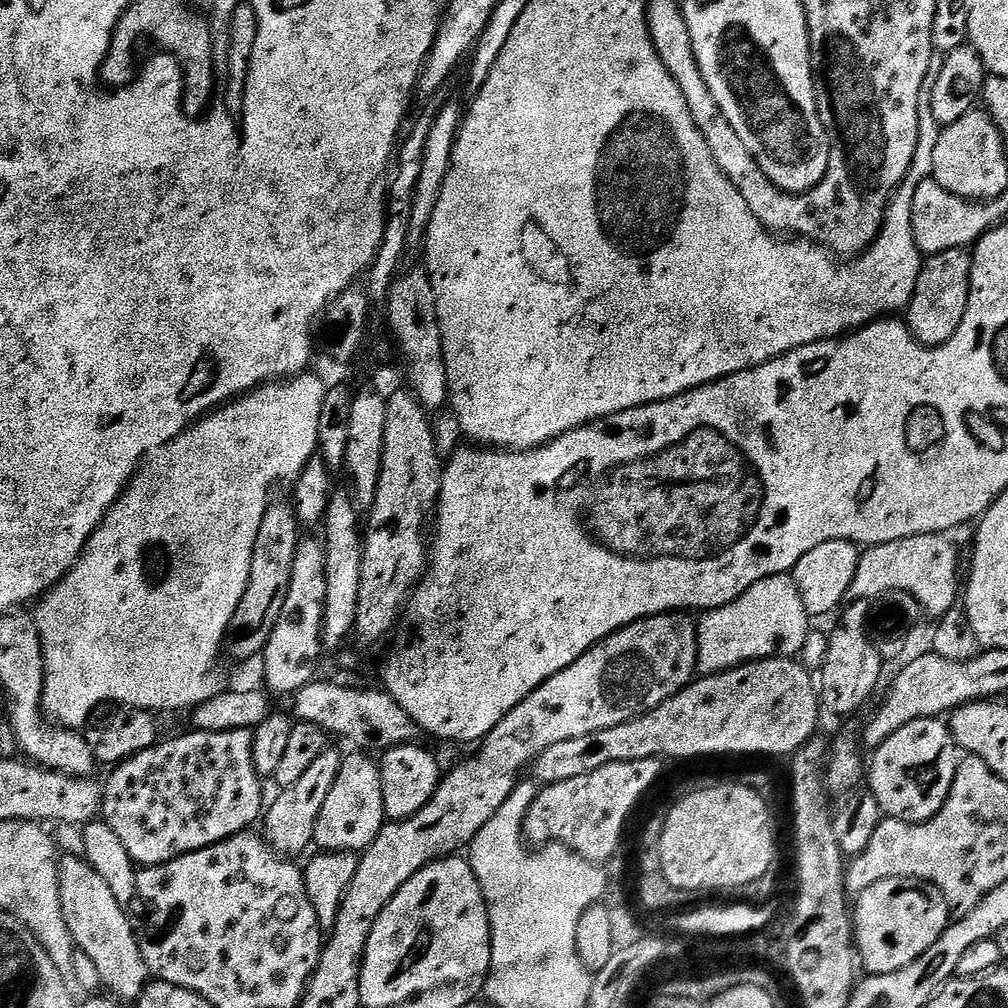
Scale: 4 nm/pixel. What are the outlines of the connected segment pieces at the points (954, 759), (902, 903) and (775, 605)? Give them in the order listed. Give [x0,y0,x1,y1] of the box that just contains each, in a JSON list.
[[866,719,958,824],[854,878,950,976],[696,575,810,677]]

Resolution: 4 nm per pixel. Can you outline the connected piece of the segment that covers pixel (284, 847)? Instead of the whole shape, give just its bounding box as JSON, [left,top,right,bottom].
[262,750,341,858]

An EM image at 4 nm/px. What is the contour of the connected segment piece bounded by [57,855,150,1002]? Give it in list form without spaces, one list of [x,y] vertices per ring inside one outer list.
[[[63,855],[57,863],[59,876],[59,896],[62,902],[63,917],[66,920],[67,929],[70,930],[72,941],[77,949],[89,955],[94,966],[98,967],[101,980],[105,989],[119,1001],[128,1000],[134,1002],[140,996],[144,985],[150,978],[144,956],[141,954],[138,936],[124,914],[125,907],[117,902],[117,896],[107,885],[106,880],[87,861],[73,855]]]

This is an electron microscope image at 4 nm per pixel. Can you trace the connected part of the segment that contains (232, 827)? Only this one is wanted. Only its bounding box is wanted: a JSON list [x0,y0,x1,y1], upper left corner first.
[102,728,265,866]

